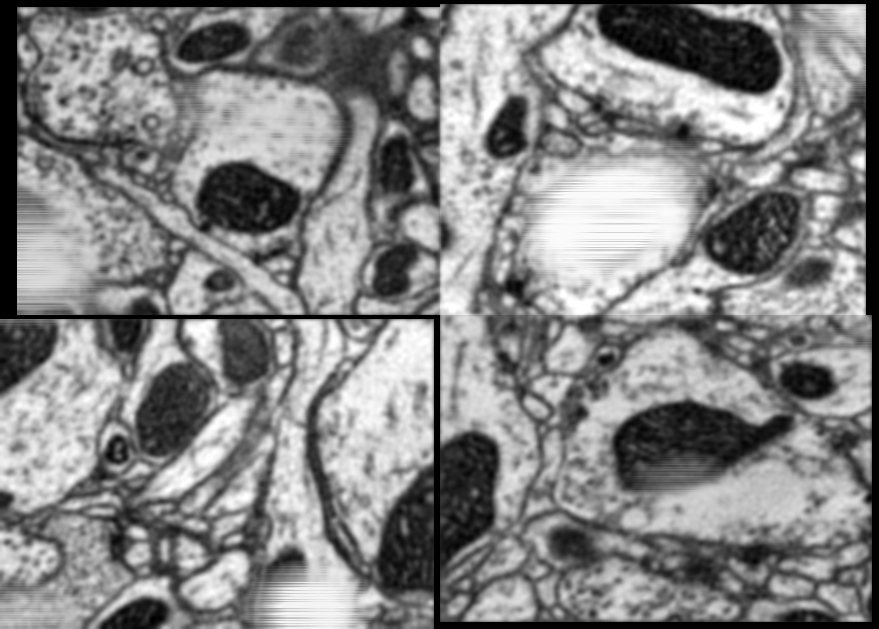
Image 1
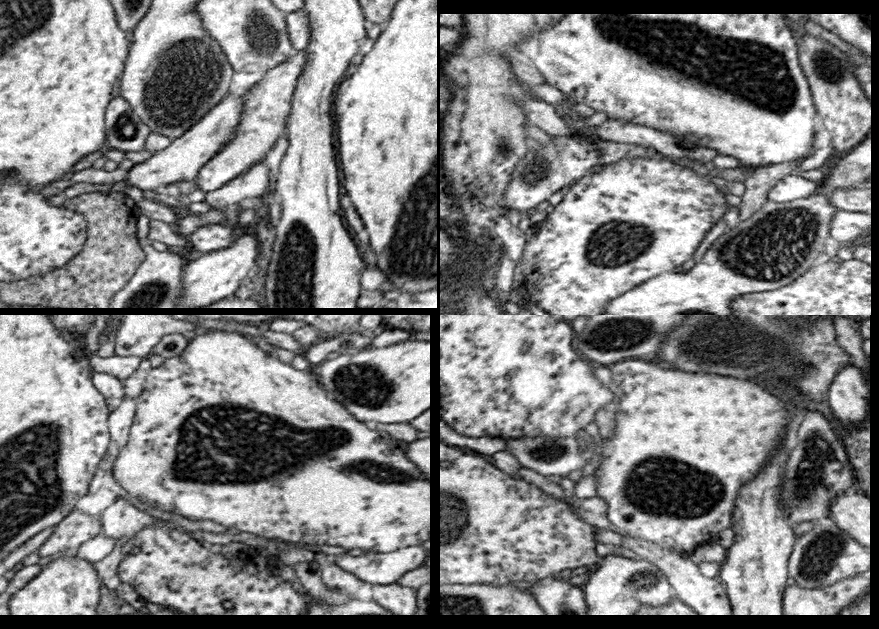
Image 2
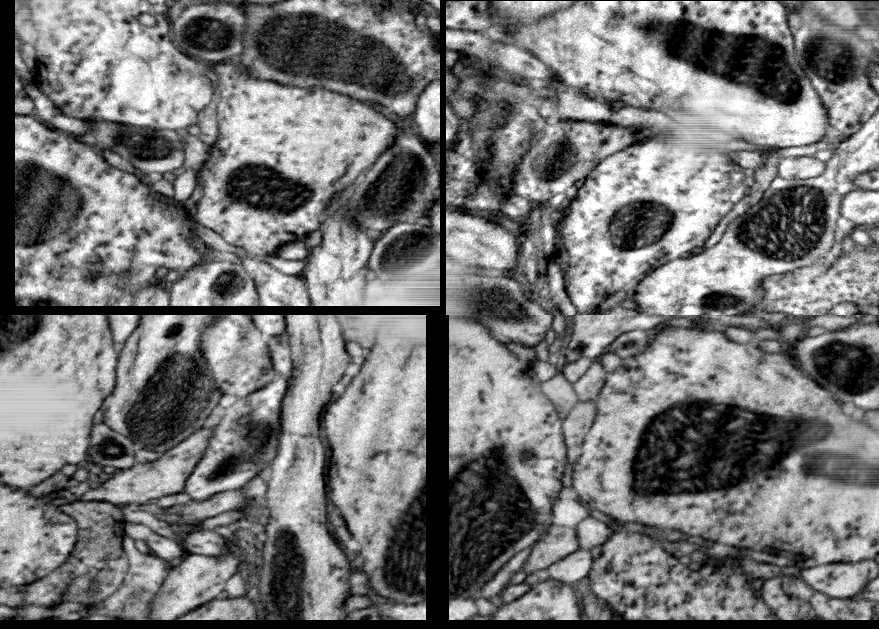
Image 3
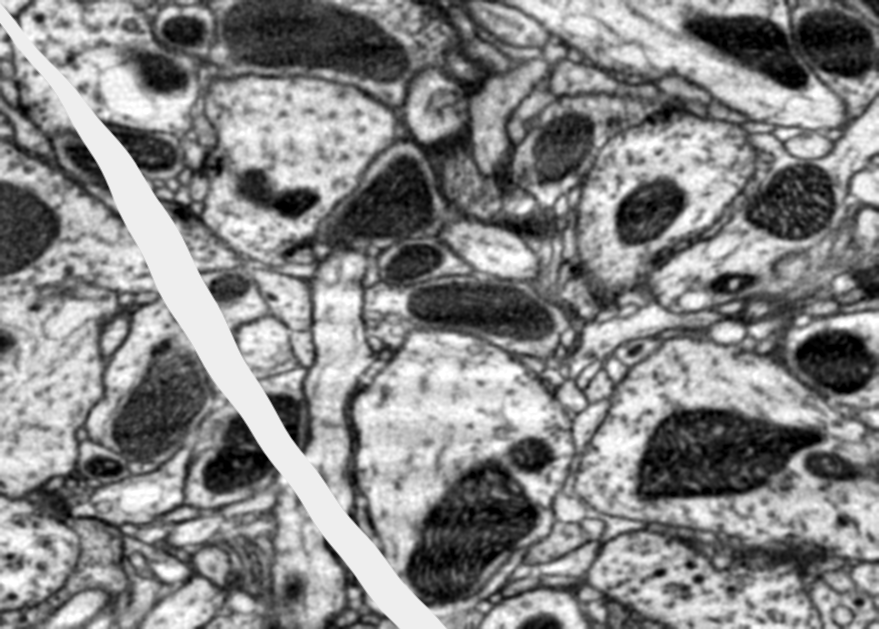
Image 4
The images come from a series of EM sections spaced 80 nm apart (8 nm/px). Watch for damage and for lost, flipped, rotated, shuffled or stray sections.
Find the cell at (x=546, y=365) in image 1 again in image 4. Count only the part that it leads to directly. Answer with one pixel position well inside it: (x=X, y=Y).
(x=597, y=341)

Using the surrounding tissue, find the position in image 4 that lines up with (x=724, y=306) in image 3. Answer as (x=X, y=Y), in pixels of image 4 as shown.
(x=722, y=291)

